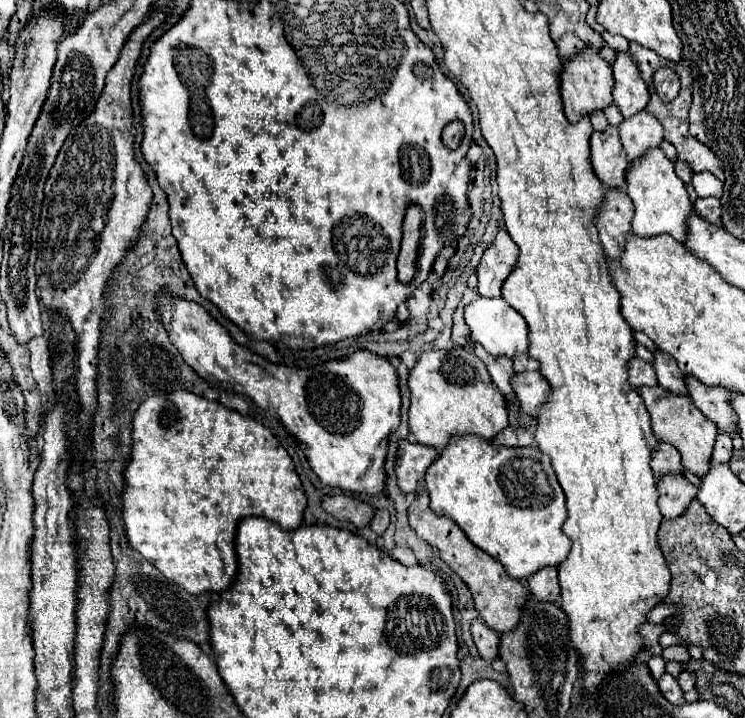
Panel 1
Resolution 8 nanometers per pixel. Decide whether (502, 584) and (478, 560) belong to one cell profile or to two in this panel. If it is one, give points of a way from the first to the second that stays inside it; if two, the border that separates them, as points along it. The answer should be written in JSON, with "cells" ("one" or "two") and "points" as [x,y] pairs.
{"cells":"one","points":[[501,585]]}

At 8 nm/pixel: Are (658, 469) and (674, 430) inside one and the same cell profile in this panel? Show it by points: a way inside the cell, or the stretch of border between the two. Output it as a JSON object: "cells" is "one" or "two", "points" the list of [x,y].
{"cells":"two","points":[[657,440],[663,439],[665,442],[671,444],[671,446],[674,446],[679,451],[680,457],[682,457],[683,466],[686,469]]}

